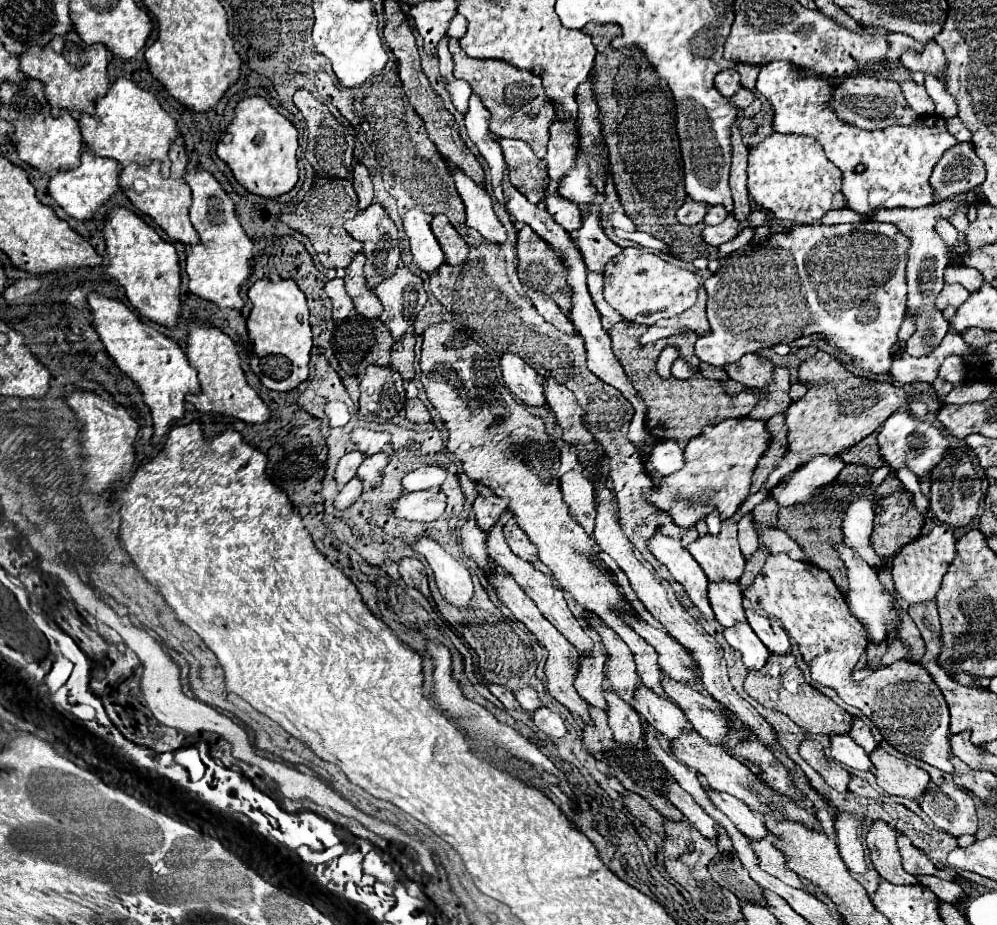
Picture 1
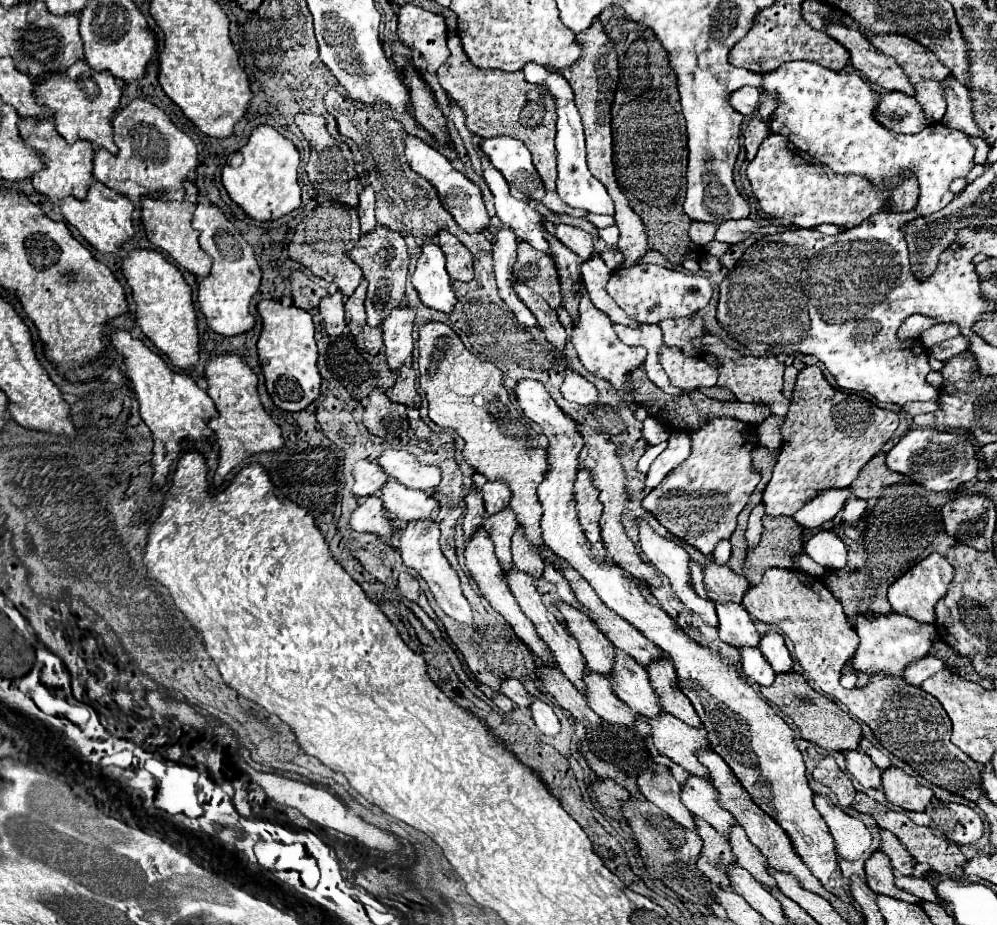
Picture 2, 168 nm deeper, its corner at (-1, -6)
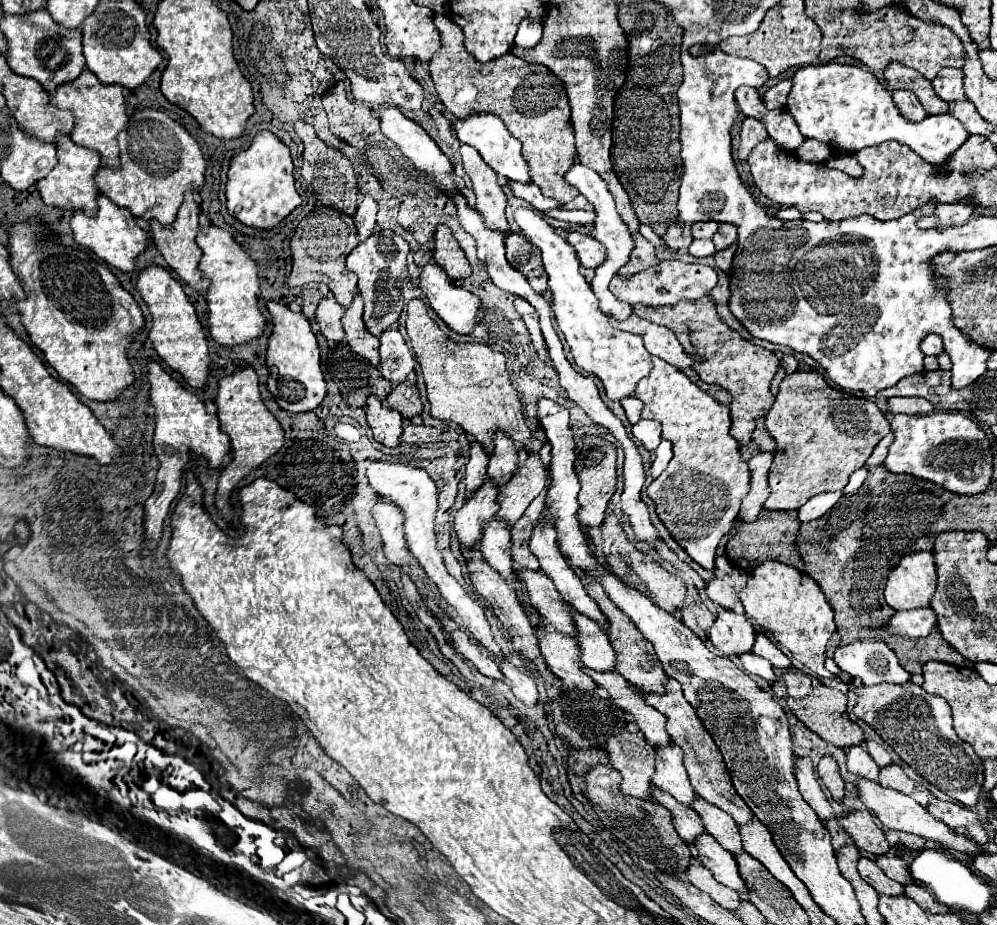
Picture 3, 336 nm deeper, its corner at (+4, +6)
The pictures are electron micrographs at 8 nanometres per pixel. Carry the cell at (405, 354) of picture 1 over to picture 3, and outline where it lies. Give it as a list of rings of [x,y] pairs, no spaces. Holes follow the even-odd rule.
[[[408,380],[392,388],[392,392],[386,396],[386,404],[392,410],[398,410],[404,418],[412,418],[422,412],[422,402],[418,398],[418,390]]]

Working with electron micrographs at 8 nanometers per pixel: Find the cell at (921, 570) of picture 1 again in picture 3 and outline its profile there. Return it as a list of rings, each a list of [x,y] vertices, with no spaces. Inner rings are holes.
[[[912,552],[890,572],[884,598],[894,610],[928,608],[936,590],[936,562],[932,552]]]

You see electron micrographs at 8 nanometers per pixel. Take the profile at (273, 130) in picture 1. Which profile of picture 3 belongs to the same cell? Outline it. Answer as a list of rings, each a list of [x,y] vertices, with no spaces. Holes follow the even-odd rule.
[[[260,130],[254,136],[252,144],[230,160],[228,184],[226,184],[228,212],[246,226],[262,230],[276,226],[302,202],[294,186],[292,170],[294,166],[290,158],[290,148],[270,130]]]

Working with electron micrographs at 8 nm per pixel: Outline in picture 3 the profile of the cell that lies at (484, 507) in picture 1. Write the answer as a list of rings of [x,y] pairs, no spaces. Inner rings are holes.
[[[496,432],[494,444],[496,446],[488,462],[488,480],[494,486],[504,486],[518,468],[518,450],[516,444],[504,436],[504,432]]]

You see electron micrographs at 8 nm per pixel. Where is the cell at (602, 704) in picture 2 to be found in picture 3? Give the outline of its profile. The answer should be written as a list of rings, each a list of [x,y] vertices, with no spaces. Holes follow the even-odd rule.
[[[544,624],[536,630],[540,640],[540,650],[544,654],[544,660],[548,668],[570,686],[576,686],[584,692],[590,692],[596,686],[596,682],[584,672],[584,664],[580,658],[578,642],[570,636],[560,636],[560,632],[548,632]]]

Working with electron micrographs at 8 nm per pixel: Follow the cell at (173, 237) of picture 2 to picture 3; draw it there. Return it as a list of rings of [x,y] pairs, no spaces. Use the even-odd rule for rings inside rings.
[[[188,190],[184,194],[184,202],[180,206],[180,212],[176,216],[176,220],[172,222],[172,226],[162,226],[160,222],[152,220],[150,228],[152,228],[152,240],[156,244],[156,248],[162,252],[164,260],[168,262],[170,268],[174,268],[178,272],[178,276],[188,282],[192,288],[196,288],[198,292],[206,292],[208,288],[208,278],[198,270],[198,262],[202,258],[202,250],[196,244],[196,234],[198,234],[198,214],[200,214],[200,204],[196,200],[196,192]]]

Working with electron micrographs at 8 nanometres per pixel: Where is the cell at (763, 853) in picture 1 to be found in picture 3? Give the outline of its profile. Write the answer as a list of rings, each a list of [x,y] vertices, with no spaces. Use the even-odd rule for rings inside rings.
[[[696,796],[696,800],[690,804],[690,808],[694,808],[702,820],[704,826],[708,830],[708,834],[730,854],[742,854],[742,838],[740,838],[740,830],[738,824],[732,820],[732,816],[728,816],[726,812],[722,812],[720,808],[712,806],[710,802],[702,800]]]

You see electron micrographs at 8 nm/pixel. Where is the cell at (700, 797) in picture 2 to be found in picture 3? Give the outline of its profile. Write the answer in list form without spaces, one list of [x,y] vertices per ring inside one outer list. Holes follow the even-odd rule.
[[[676,744],[656,748],[656,772],[652,776],[652,784],[668,794],[672,794],[682,804],[692,804],[696,792],[690,784],[686,766],[684,766],[684,750]]]

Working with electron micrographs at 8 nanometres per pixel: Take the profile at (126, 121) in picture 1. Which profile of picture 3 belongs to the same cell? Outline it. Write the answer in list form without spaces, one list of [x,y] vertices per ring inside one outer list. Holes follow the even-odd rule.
[[[140,108],[128,118],[128,126],[118,134],[120,168],[98,168],[94,180],[102,194],[114,204],[126,206],[134,216],[158,220],[170,226],[182,204],[186,190],[200,190],[204,184],[204,158],[198,142],[186,128],[168,114],[154,108]]]

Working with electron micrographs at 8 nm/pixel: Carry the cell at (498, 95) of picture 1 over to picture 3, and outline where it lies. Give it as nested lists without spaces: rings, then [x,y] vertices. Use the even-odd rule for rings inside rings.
[[[434,16],[434,24],[440,30],[440,36],[442,36],[442,48],[430,60],[428,72],[434,80],[434,86],[436,86],[436,92],[442,100],[442,104],[460,120],[464,118],[464,114],[478,114],[478,112],[496,114],[498,118],[502,118],[508,132],[512,136],[520,138],[522,156],[530,164],[532,182],[542,190],[542,194],[548,196],[548,198],[556,198],[562,204],[574,200],[578,196],[578,190],[572,188],[570,184],[566,184],[566,180],[564,180],[566,170],[574,164],[576,148],[574,148],[574,132],[570,128],[570,106],[568,106],[568,98],[566,98],[566,90],[564,90],[562,82],[546,66],[528,64],[528,62],[520,60],[518,56],[514,56],[512,52],[482,64],[466,52],[466,48],[462,44],[462,32],[460,32],[458,24],[454,24],[448,16]]]

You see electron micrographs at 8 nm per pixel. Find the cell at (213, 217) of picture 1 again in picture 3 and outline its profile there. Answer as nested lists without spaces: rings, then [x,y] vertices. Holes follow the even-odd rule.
[[[210,224],[208,228],[200,228],[196,236],[196,244],[204,252],[200,260],[200,270],[210,280],[210,288],[206,290],[210,336],[224,346],[244,344],[260,336],[266,326],[266,320],[258,310],[260,286],[258,286],[256,262],[248,256],[248,252],[242,250],[242,246],[234,240],[234,236],[226,228],[220,228],[216,224]]]

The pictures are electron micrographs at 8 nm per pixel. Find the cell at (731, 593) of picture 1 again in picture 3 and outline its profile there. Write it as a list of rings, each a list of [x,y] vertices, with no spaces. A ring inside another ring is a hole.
[[[720,608],[708,636],[724,656],[738,656],[752,650],[756,632],[744,614]]]

